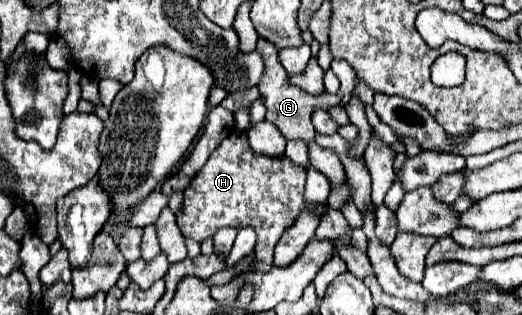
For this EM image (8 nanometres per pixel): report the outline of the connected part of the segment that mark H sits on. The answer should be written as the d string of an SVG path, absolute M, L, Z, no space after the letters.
M231 134L211 154L203 170L195 174L191 186L185 190L183 214L177 224L185 236L201 242L221 226L253 226L257 232L255 246L255 268L267 272L273 264L273 248L281 234L295 222L299 210L305 208L303 166L293 164L289 158L267 158L249 150L245 134Z

